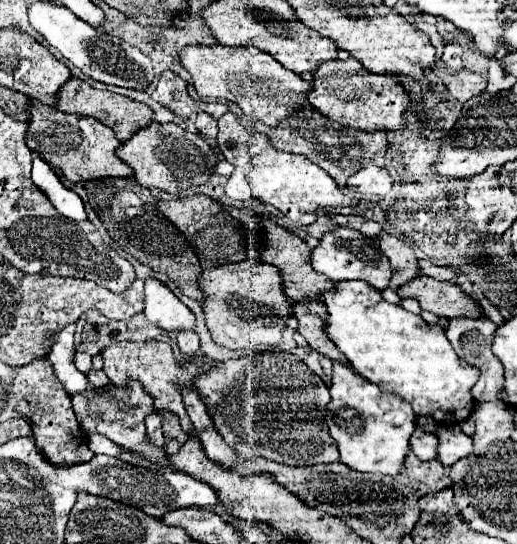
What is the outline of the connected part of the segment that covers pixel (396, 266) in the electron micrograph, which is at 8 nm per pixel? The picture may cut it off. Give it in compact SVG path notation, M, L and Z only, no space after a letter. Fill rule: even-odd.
M381 231L377 237L379 237L379 247L389 257L389 263L393 269L391 286L382 291L382 296L385 301L399 305L400 297L397 295L397 287L403 285L405 281L411 281L413 275L419 275L419 265L417 265L413 249L407 243L403 243L401 239L385 231Z

